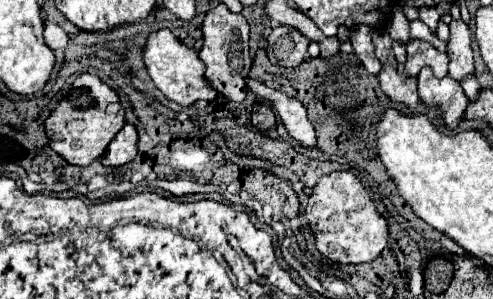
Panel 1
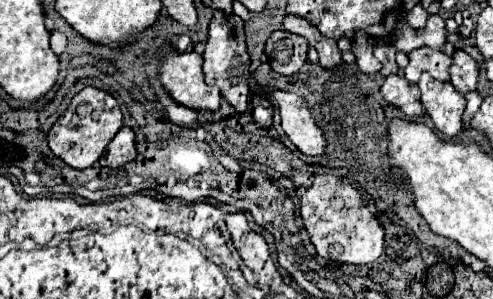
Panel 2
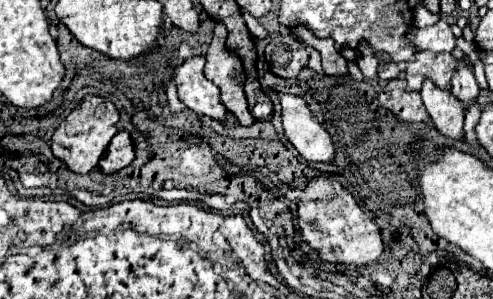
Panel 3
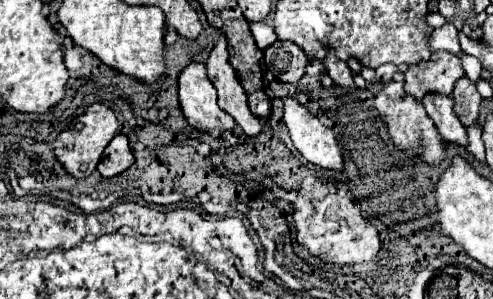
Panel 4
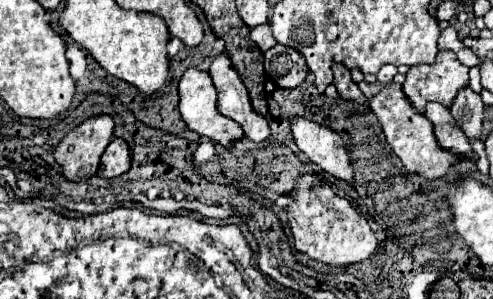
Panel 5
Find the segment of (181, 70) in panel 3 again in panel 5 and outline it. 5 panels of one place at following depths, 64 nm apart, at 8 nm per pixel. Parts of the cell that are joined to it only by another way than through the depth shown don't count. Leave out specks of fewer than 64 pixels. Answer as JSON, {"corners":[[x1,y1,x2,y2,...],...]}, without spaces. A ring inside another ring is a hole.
{"corners":[[188,68,184,72,184,76,180,78,180,114,186,122,186,126,222,146,230,146,234,140,242,138,244,132,240,128,240,124,236,124,234,120,222,116,216,108,216,88,210,80,210,74,198,68]]}

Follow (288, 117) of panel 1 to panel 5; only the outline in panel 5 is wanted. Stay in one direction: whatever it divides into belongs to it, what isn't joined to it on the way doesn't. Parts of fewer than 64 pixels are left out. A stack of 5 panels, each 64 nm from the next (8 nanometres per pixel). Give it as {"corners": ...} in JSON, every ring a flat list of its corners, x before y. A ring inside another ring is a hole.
{"corners":[[304,116,290,118,290,130,300,152,304,152,314,164,318,164,322,170,336,178,352,182,350,158,338,132,328,126,310,122]]}

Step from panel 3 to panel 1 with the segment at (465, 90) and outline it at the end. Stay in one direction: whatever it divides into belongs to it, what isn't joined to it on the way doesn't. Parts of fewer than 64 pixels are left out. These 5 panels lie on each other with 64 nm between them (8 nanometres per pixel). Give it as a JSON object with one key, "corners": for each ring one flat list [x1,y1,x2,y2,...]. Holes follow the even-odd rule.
{"corners":[[464,20,450,22,450,40,448,40,446,54,450,56,450,72,448,74,454,80,462,80,466,74,474,72,470,26]]}

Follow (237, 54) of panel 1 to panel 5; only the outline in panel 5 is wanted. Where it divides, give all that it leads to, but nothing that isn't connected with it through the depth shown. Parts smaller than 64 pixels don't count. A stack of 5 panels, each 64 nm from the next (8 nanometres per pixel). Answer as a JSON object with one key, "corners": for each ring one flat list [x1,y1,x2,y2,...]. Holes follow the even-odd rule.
{"corners":[[226,52,212,58,210,78,218,90,218,110,224,116,236,120,252,142,262,142,264,138,268,138,268,122,264,116,254,112,248,90,242,84,240,76,234,72]]}

